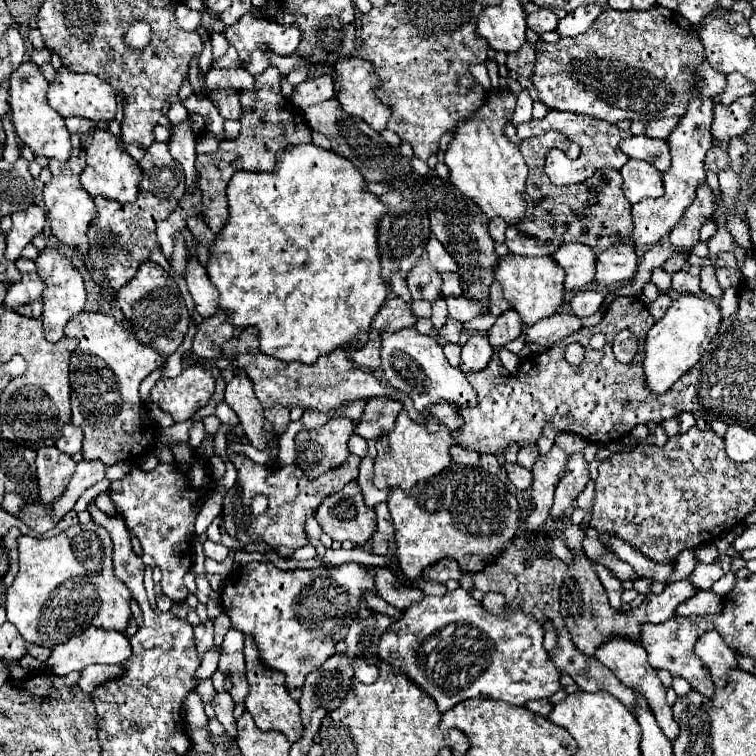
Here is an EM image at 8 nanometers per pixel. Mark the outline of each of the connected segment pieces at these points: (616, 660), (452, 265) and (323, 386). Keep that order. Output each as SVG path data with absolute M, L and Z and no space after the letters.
M611 636L607 638L597 650L595 650L595 658L601 660L625 686L629 688L637 688L645 700L649 702L655 718L657 718L657 724L661 726L661 730L665 732L665 736L669 740L673 740L677 734L679 734L679 726L677 722L673 720L673 712L671 712L671 706L667 704L665 700L665 686L661 684L659 676L657 676L657 670L651 668L651 664L647 662L647 652L643 650L643 644L637 642L637 640L629 640L629 638L619 638L619 636Z
M429 238L427 242L427 256L431 260L431 264L435 266L437 272L459 272L457 262L451 258L451 254L443 248L443 244L437 238Z
M245 328L237 340L231 338L225 344L223 354L225 356L235 356L237 354L237 366L243 368L247 372L247 376L253 380L257 400L263 404L263 408L287 406L287 408L331 412L331 410L337 410L341 406L351 404L355 400L365 400L365 398L373 398L373 396L389 396L391 400L401 402L403 408L409 412L409 416L417 424L423 424L427 428L427 432L437 430L439 424L447 426L449 430L455 430L455 428L461 426L461 420L457 418L457 412L453 410L453 406L447 406L445 402L439 402L439 406L435 406L435 410L431 410L431 418L423 418L423 414L419 414L415 410L415 406L411 406L411 398L407 398L407 394L401 394L401 390L395 390L387 384L381 384L377 380L375 372L363 370L361 366L355 366L355 362L351 362L347 358L345 350L333 350L331 354L325 354L323 358L319 358L315 364L279 362L277 358L261 354L259 336L257 336L255 328Z

